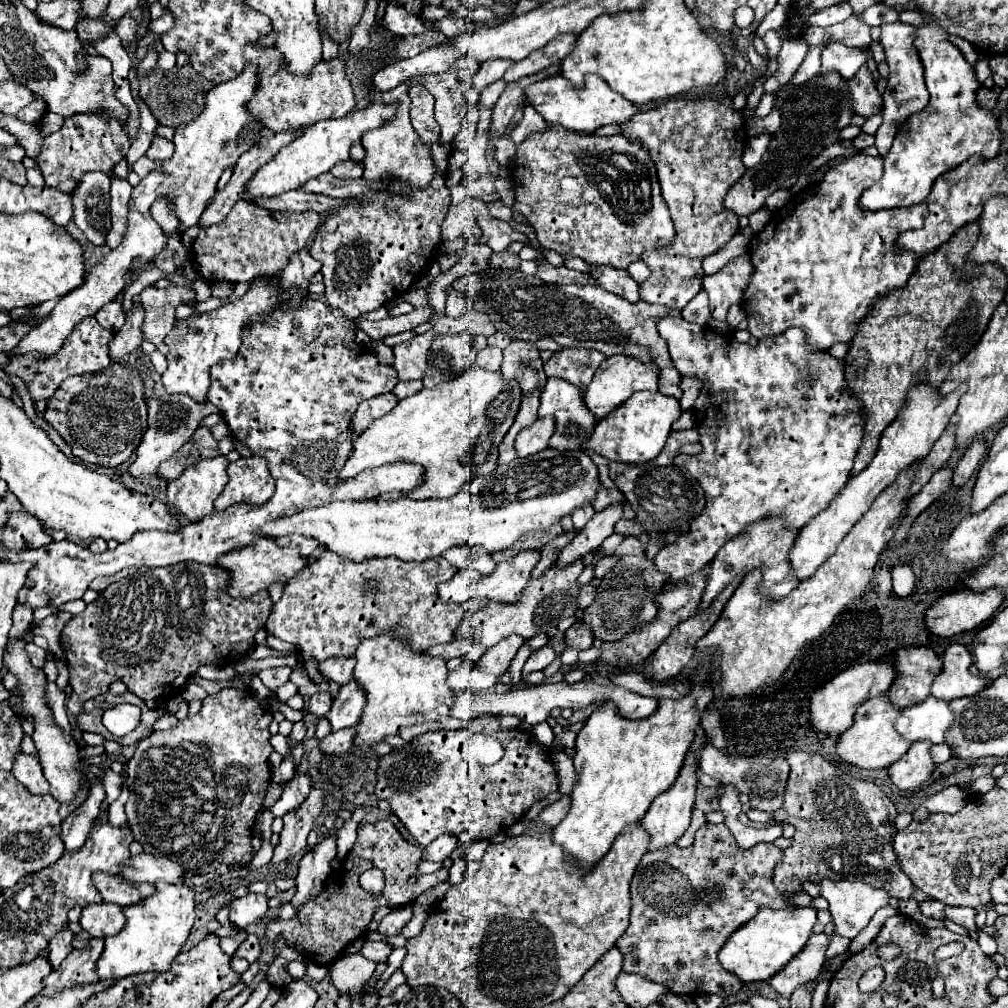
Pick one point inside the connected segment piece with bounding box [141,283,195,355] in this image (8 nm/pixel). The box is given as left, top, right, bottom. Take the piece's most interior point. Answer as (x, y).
(159, 304)

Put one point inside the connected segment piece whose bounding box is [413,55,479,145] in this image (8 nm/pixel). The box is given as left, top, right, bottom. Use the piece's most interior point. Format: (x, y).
(447, 88)

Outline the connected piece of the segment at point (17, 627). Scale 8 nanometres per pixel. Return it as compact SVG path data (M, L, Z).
M17 603L17 607L13 609L13 627L11 627L9 639L17 639L19 635L25 637L27 635L27 627L29 627L31 621L33 621L31 607L27 607L23 603Z

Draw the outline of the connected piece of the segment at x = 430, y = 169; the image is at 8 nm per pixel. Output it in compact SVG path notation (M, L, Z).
M401 83L399 87L379 93L375 91L375 87L369 89L367 93L367 101L369 103L395 103L397 105L397 113L395 119L391 119L391 123L383 123L383 127L377 127L375 131L367 131L367 135L363 135L361 143L365 147L365 173L363 177L367 181L379 181L383 177L395 177L401 181L409 181L415 187L427 187L435 175L435 165L429 157L429 149L425 147L425 143L419 139L419 135L413 131L411 127L411 119L409 119L409 95L407 95L407 83Z

